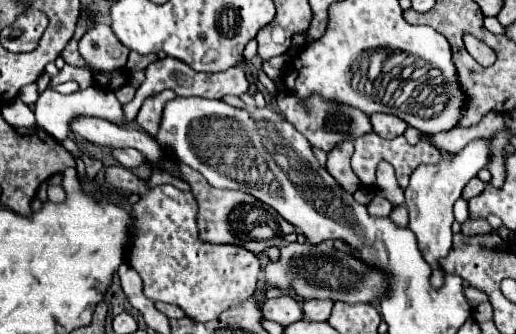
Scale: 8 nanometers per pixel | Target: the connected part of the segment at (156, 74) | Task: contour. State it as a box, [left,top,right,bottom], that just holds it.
[123,56,247,120]

